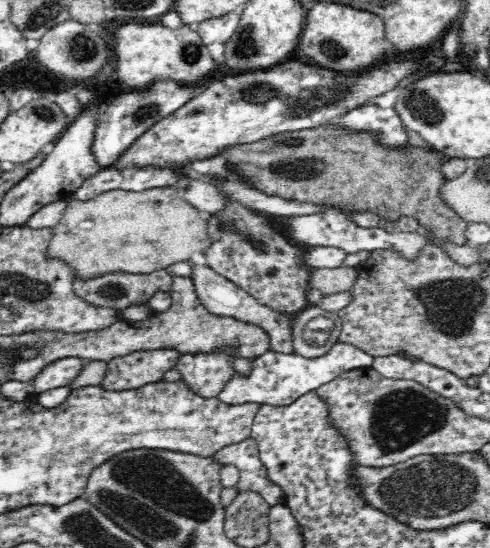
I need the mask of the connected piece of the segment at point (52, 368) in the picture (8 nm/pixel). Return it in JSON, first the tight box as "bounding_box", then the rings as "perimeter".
{"bounding_box":[31,357,89,394],"perimeter":[[[77,357],[56,360],[43,367],[43,370],[31,380],[36,394],[59,388],[68,384],[81,372],[82,366],[89,361]]]}

